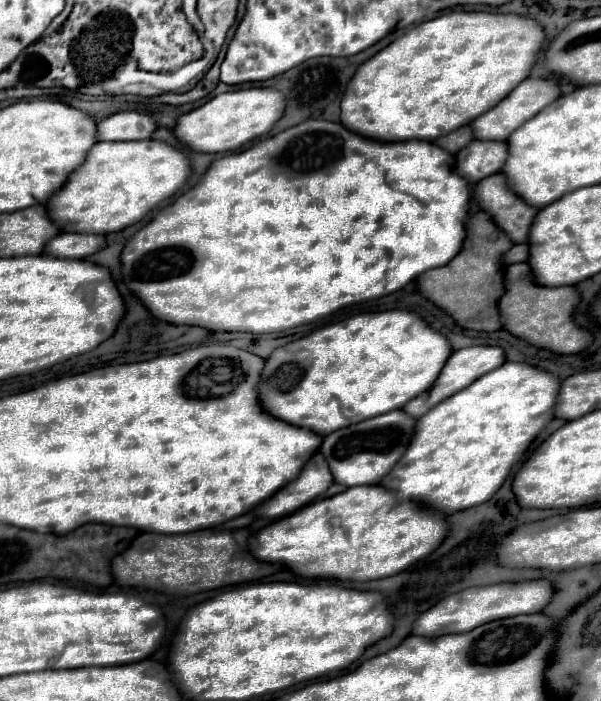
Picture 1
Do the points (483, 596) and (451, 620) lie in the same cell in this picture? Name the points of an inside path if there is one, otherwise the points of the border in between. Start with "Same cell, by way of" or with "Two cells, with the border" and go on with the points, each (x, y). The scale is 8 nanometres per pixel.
Same cell, by way of (469, 620)

